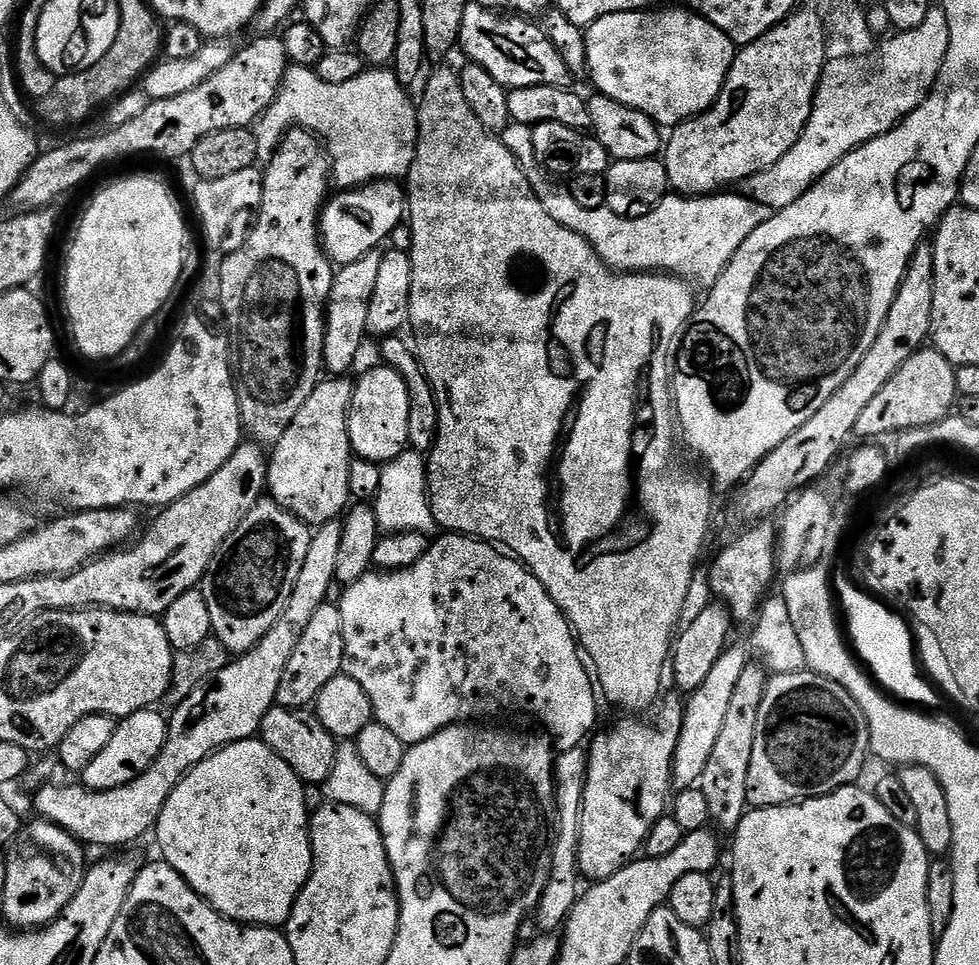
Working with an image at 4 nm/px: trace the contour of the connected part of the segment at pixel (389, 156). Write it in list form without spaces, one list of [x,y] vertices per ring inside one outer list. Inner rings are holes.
[[[289,67],[284,76],[284,85],[274,102],[263,112],[254,125],[260,156],[271,157],[291,128],[307,128],[322,141],[330,161],[330,172],[344,190],[371,184],[374,180],[399,181],[407,173],[416,157],[416,139],[420,133],[420,117],[417,105],[408,97],[409,89],[398,82],[391,70],[365,70],[358,78],[334,86],[322,82],[311,68]]]

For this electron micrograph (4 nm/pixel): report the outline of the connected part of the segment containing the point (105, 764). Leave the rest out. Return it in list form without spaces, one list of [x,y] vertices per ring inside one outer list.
[[[155,707],[143,708],[123,717],[117,723],[114,738],[110,738],[107,746],[96,755],[94,762],[90,762],[90,766],[86,766],[86,770],[82,773],[83,787],[99,790],[126,786],[126,782],[134,782],[134,778],[138,778],[138,774],[142,774],[146,766],[150,766],[150,762],[158,758],[168,737],[168,720],[162,713],[156,711],[160,710]]]

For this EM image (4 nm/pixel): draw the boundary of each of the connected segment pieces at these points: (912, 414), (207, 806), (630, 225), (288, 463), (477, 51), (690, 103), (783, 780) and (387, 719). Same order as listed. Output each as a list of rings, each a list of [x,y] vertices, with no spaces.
[[[925,346],[913,354],[906,362],[906,366],[902,366],[902,370],[898,370],[898,374],[894,374],[894,378],[890,378],[890,382],[886,382],[882,391],[867,404],[866,410],[862,410],[855,435],[857,437],[884,436],[887,432],[899,434],[908,431],[909,428],[925,428],[931,424],[937,424],[939,420],[949,416],[957,400],[956,368],[945,356],[936,351],[935,347]]]
[[[253,738],[227,744],[226,747],[219,748],[211,756],[206,757],[198,766],[191,768],[182,778],[182,782],[174,786],[174,794],[170,794],[170,798],[166,798],[166,806],[162,806],[162,814],[156,823],[154,837],[156,836],[157,842],[160,843],[160,852],[164,855],[165,862],[184,879],[181,881],[187,887],[194,889],[196,895],[206,901],[215,912],[220,913],[227,920],[234,920],[245,926],[279,929],[287,925],[290,914],[294,910],[294,902],[312,873],[310,813],[306,806],[304,786],[304,781],[294,774],[294,770],[290,770],[290,766],[286,766],[286,762],[282,762],[282,758],[278,758],[278,754],[274,754],[274,750],[267,748],[263,740]]]
[[[510,123],[502,133],[502,139],[506,150],[510,150],[510,154],[514,154],[522,174],[526,174],[538,202],[542,202],[542,210],[546,210],[546,214],[550,214],[550,218],[554,218],[554,222],[558,222],[562,226],[574,230],[574,234],[586,238],[586,242],[590,242],[592,249],[618,272],[659,272],[681,277],[689,282],[695,282],[697,285],[700,283],[704,284],[703,286],[711,286],[726,270],[726,266],[734,258],[734,254],[738,254],[742,242],[746,242],[746,238],[750,238],[750,234],[754,234],[754,230],[758,230],[758,226],[762,226],[762,222],[766,222],[772,217],[773,208],[762,206],[762,202],[754,202],[743,194],[735,196],[735,191],[732,190],[725,191],[723,194],[707,196],[669,194],[662,202],[658,202],[658,206],[654,210],[650,210],[650,214],[642,214],[642,218],[622,218],[606,206],[598,210],[586,210],[574,199],[574,194],[570,194],[567,186],[559,179],[549,176],[548,171],[540,165],[534,154],[532,129],[533,125],[530,124]]]
[[[348,378],[321,379],[310,394],[310,398],[302,402],[302,410],[294,414],[294,422],[286,426],[286,434],[282,434],[282,438],[278,438],[278,442],[270,448],[267,491],[271,499],[282,505],[287,512],[294,513],[300,521],[309,526],[330,523],[337,519],[350,504],[348,487],[354,453],[348,433],[348,415],[353,387],[353,381],[351,379],[348,381]]]
[[[474,2],[466,6],[466,14],[462,14],[462,30],[460,31],[459,47],[464,48],[467,59],[473,64],[482,66],[494,82],[506,89],[521,88],[522,86],[558,86],[571,89],[574,77],[566,70],[566,62],[558,55],[558,50],[550,46],[550,38],[546,38],[543,27],[531,19],[515,14],[501,14],[491,8],[483,8]]]
[[[683,6],[662,8],[606,14],[606,18],[598,18],[598,22],[586,29],[584,37],[588,73],[590,80],[596,83],[595,91],[614,102],[622,102],[622,106],[630,106],[646,114],[657,126],[671,130],[677,124],[701,116],[718,99],[738,48],[725,32],[718,30],[718,26],[711,24],[705,16],[690,12]]]
[[[811,670],[773,675],[758,710],[758,734],[754,738],[754,754],[750,754],[748,808],[798,804],[855,785],[864,772],[864,759],[869,756],[868,720],[841,684]]]
[[[440,534],[435,539],[429,543],[426,554],[422,554],[422,558],[414,562],[414,566],[393,572],[383,570],[368,572],[362,578],[358,578],[358,582],[347,585],[343,589],[344,597],[339,597],[338,600],[344,635],[342,672],[343,675],[354,678],[354,682],[358,682],[362,690],[366,690],[366,698],[370,698],[375,723],[386,726],[386,730],[402,738],[404,745],[411,746],[421,744],[426,738],[438,734],[452,724],[492,722],[495,721],[492,720],[495,716],[517,716],[520,720],[533,720],[536,724],[544,724],[543,731],[547,733],[560,752],[581,747],[597,731],[596,696],[598,700],[598,692],[594,687],[593,677],[586,667],[585,657],[578,647],[574,629],[564,616],[563,610],[554,602],[554,598],[550,598],[546,586],[538,582],[538,578],[531,570],[497,545],[475,536],[459,534]]]

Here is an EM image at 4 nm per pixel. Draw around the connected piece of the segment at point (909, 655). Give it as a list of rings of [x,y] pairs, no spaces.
[[[840,579],[835,581],[834,592],[842,605],[843,615],[844,612],[848,615],[846,632],[854,645],[855,655],[866,665],[867,671],[874,677],[875,683],[881,689],[891,693],[893,697],[899,698],[909,705],[932,710],[932,707],[942,700],[942,696],[935,687],[924,688],[924,684],[920,684],[920,680],[916,680],[916,672],[912,672],[912,660],[916,657],[915,651],[900,652],[895,660],[894,657],[888,656],[887,650],[884,649],[884,640],[905,639],[907,641],[910,636],[908,628],[900,628],[900,624],[896,624],[896,620],[892,620],[892,616],[888,616],[888,612],[884,612],[884,608],[876,608],[876,604],[872,604],[872,600],[864,600],[864,596],[860,596],[860,592],[852,592],[852,588],[848,588],[848,584],[842,583]]]

